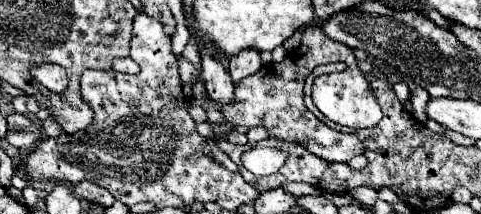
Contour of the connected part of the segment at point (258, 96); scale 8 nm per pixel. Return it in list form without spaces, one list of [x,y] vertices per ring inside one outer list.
[[[308,24],[302,30],[300,46],[294,52],[288,52],[282,62],[264,64],[260,68],[260,72],[256,72],[252,76],[246,76],[244,80],[240,80],[236,84],[236,88],[234,88],[236,102],[232,104],[232,108],[222,110],[222,114],[232,124],[244,126],[248,130],[256,128],[256,126],[262,126],[262,128],[268,130],[270,138],[278,138],[278,140],[284,140],[284,142],[304,146],[308,152],[316,154],[318,158],[322,158],[326,162],[350,162],[354,156],[366,152],[364,144],[358,140],[358,136],[344,134],[344,132],[328,128],[304,104],[304,80],[306,80],[306,76],[314,70],[314,66],[322,66],[326,62],[340,60],[340,58],[348,58],[348,68],[358,78],[366,78],[362,74],[358,62],[356,62],[354,52],[348,46],[344,46],[336,40],[328,40],[324,36],[324,32],[320,32],[318,26]]]

